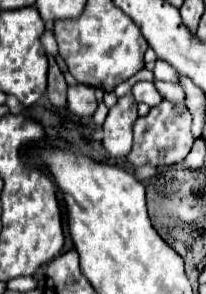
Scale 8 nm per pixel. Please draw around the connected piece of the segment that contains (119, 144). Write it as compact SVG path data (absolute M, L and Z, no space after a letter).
M124 95L108 111L108 117L102 125L104 129L104 147L112 157L126 157L132 147L132 125L138 119L136 101L132 95Z

